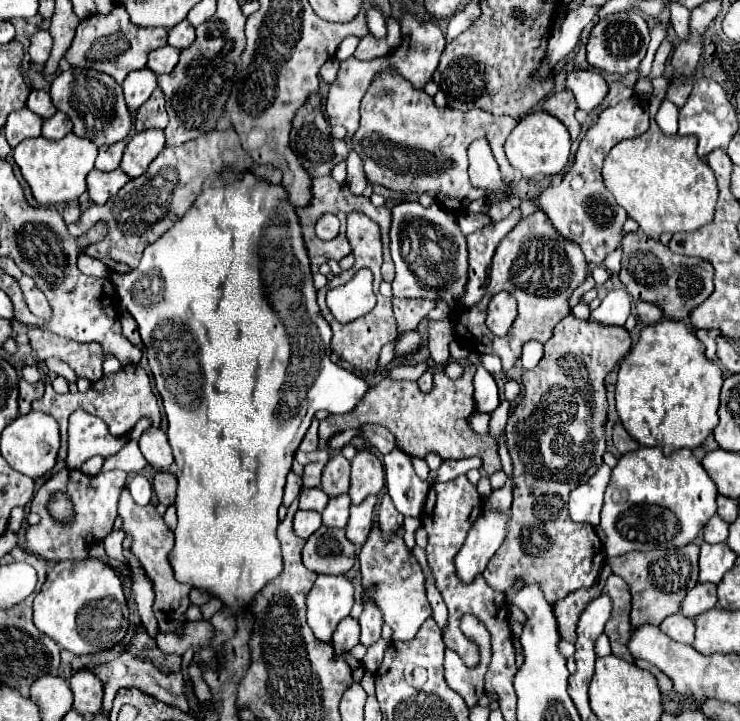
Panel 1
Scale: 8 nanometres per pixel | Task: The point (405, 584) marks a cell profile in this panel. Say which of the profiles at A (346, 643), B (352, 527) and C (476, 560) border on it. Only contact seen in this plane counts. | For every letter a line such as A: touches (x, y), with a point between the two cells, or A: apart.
A: apart
B: touches (369, 534)
C: apart

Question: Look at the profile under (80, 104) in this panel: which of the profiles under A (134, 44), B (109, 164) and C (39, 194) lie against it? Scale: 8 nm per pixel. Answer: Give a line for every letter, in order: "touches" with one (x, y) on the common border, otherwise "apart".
A: touches (99, 71)
B: touches (112, 144)
C: touches (86, 139)

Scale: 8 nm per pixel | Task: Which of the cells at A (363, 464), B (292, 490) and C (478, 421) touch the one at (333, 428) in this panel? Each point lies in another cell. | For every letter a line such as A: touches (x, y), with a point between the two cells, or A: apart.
A: apart
B: apart
C: touches (472, 428)

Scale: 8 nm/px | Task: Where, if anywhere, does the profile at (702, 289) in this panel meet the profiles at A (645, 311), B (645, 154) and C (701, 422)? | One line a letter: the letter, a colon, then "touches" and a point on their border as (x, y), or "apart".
A: touches (652, 302)
B: touches (647, 234)
C: touches (674, 320)

